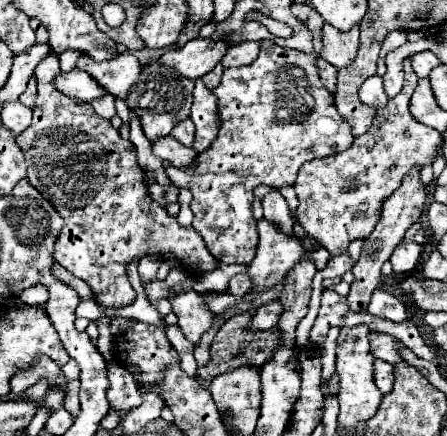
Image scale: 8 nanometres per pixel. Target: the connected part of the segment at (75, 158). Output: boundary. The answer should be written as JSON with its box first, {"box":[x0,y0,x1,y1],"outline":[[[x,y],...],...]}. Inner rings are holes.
{"box":[16,53,218,309],"outline":[[[50,53],[36,67],[38,97],[32,125],[16,137],[16,143],[24,151],[28,163],[28,181],[44,195],[44,199],[56,207],[64,219],[64,227],[54,245],[54,259],[72,275],[84,279],[90,285],[92,295],[102,309],[120,309],[134,303],[134,289],[126,275],[126,265],[132,259],[154,253],[174,253],[180,261],[182,257],[196,257],[196,275],[216,269],[218,261],[208,253],[200,233],[196,233],[192,227],[178,225],[178,221],[148,195],[144,185],[144,171],[136,163],[136,147],[122,139],[118,129],[114,129],[108,119],[96,115],[92,105],[64,97],[52,83],[56,73],[60,73],[58,55]]]}

